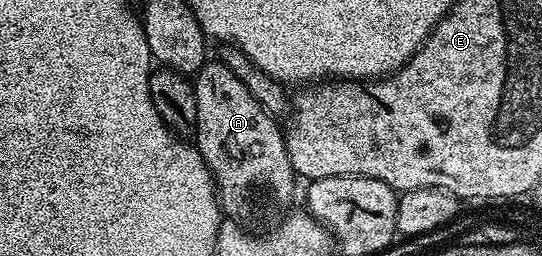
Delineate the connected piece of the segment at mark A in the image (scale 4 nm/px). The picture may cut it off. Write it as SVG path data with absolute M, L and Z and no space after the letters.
M207 61L193 76L194 92L196 93L196 146L201 153L206 168L214 176L214 185L220 200L220 207L229 218L241 221L243 224L258 223L265 215L281 216L287 210L286 206L294 199L294 179L296 172L288 157L286 136L283 128L273 114L265 111L252 97L252 93L221 61Z

